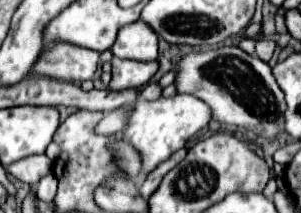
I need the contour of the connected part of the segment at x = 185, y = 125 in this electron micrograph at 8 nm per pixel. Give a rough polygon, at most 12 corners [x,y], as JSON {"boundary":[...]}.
{"boundary":[[177,93],[137,101],[125,139],[153,171],[211,121]]}

